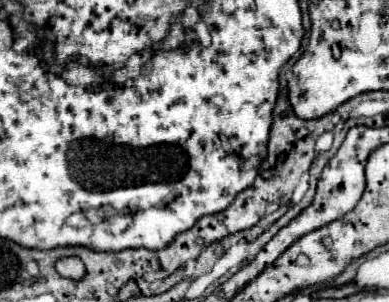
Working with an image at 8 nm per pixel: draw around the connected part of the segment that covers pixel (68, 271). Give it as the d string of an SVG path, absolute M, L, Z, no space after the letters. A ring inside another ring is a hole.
M71 256L71 258L61 258L57 264L55 264L55 268L57 268L57 272L63 276L63 278L67 278L67 280L81 280L87 272L85 272L85 264L79 260L79 258L75 258L75 256Z

